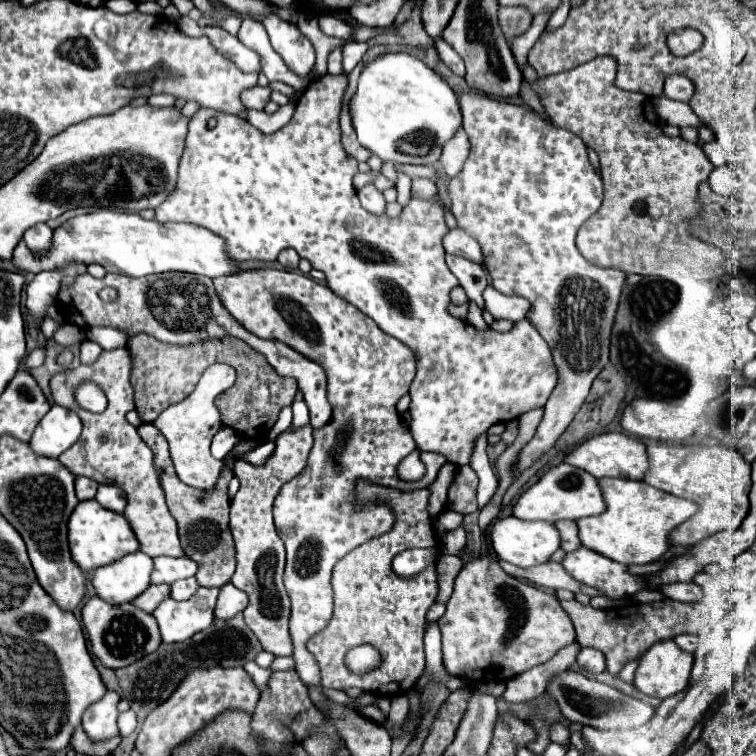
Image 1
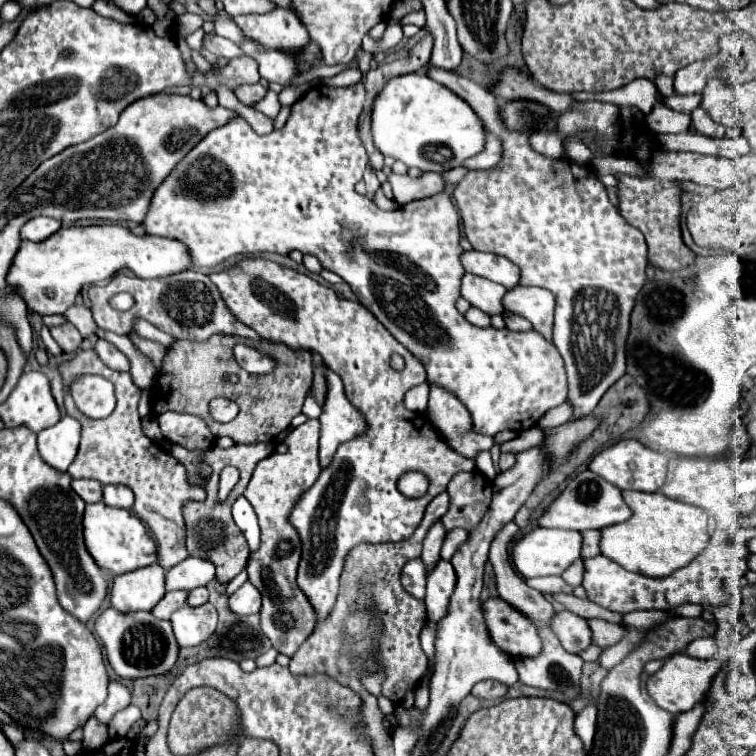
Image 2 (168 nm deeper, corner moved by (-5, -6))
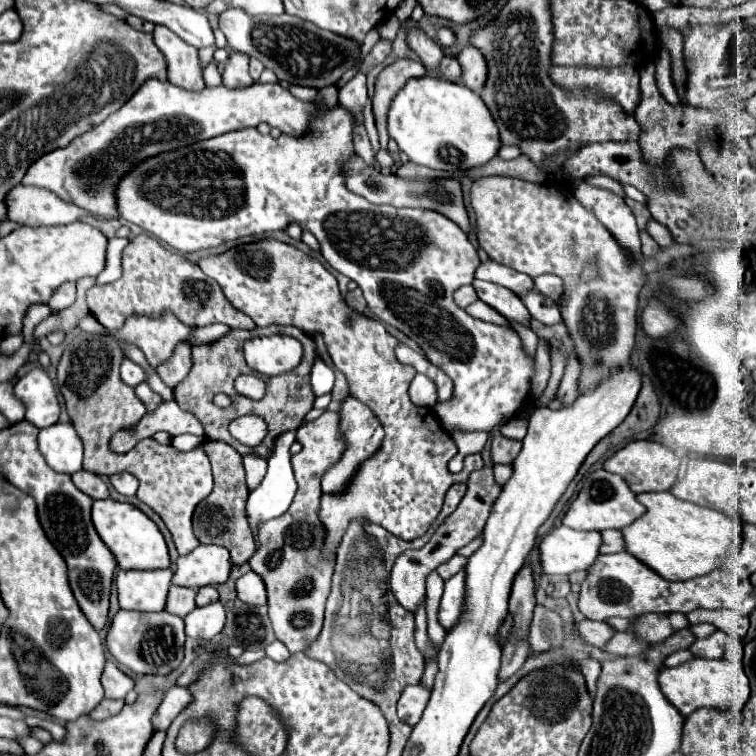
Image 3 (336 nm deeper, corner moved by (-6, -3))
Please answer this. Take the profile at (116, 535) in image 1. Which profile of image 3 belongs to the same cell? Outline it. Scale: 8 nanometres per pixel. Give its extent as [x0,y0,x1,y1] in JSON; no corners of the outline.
[93,499,171,569]

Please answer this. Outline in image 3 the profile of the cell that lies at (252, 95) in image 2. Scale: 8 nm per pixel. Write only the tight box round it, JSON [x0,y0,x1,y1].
[223,51,253,87]

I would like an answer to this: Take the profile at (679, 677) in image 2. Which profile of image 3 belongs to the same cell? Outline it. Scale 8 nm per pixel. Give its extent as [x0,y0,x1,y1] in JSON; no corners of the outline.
[659,657,749,717]

